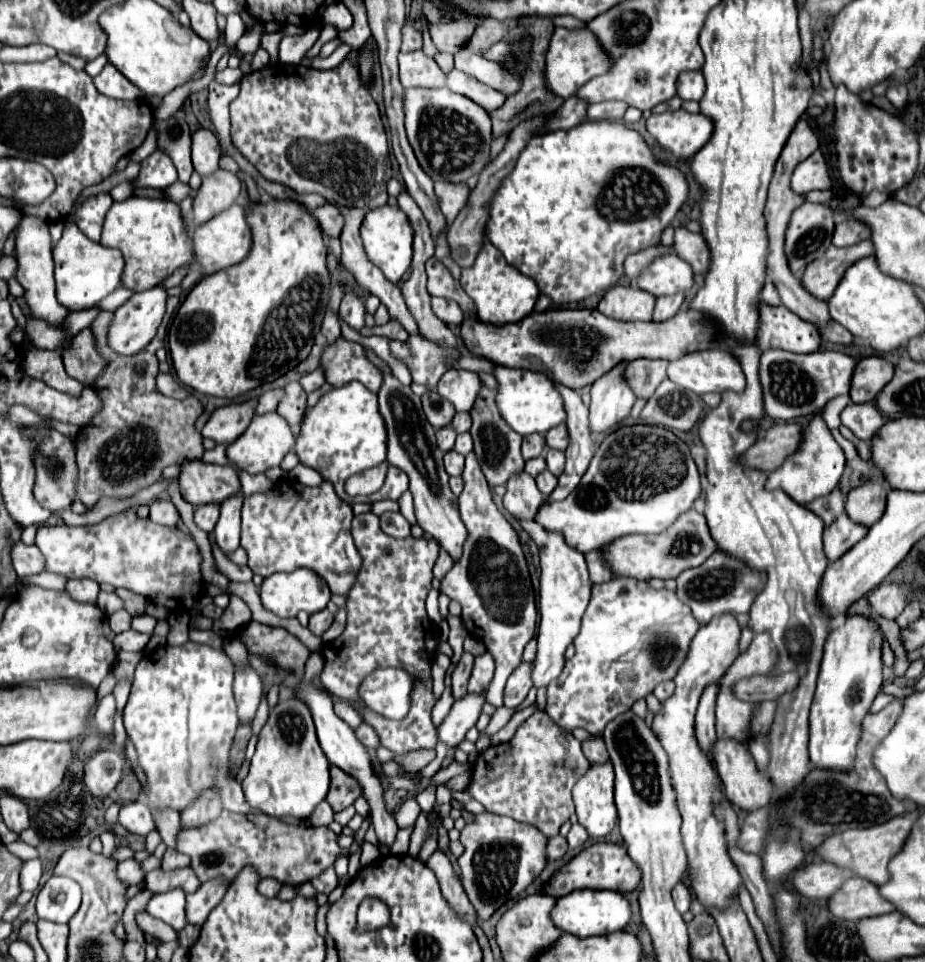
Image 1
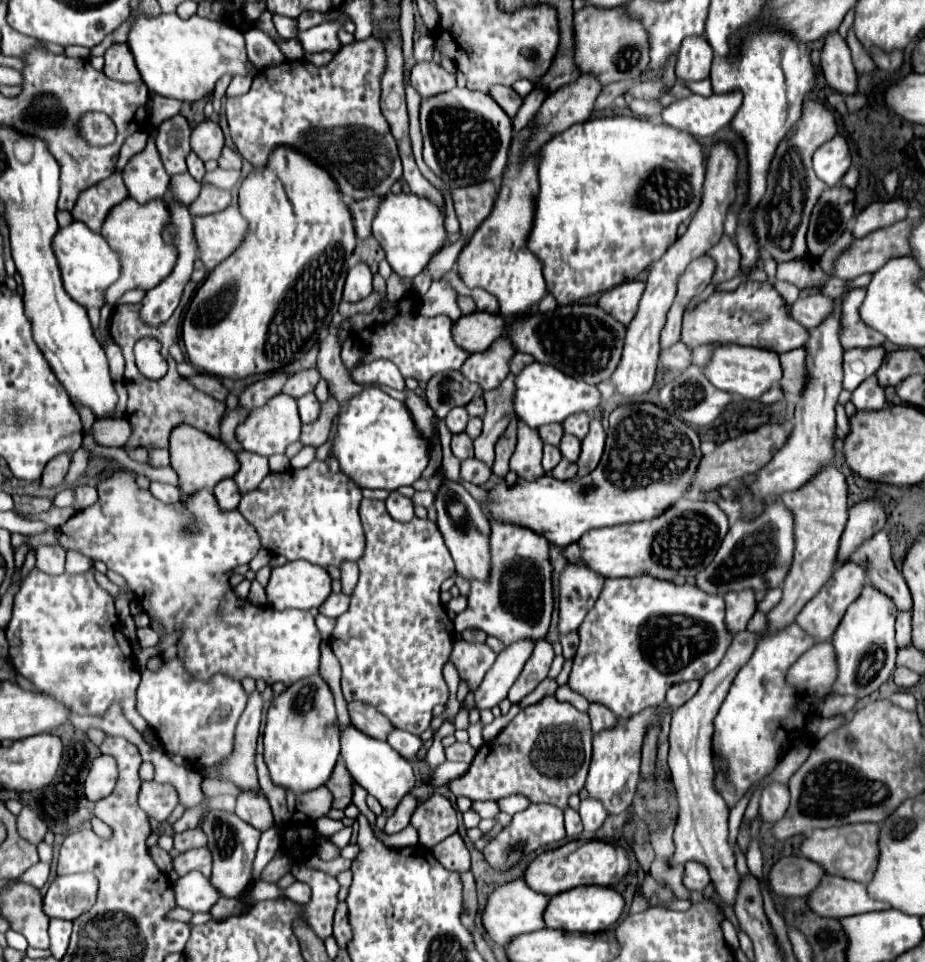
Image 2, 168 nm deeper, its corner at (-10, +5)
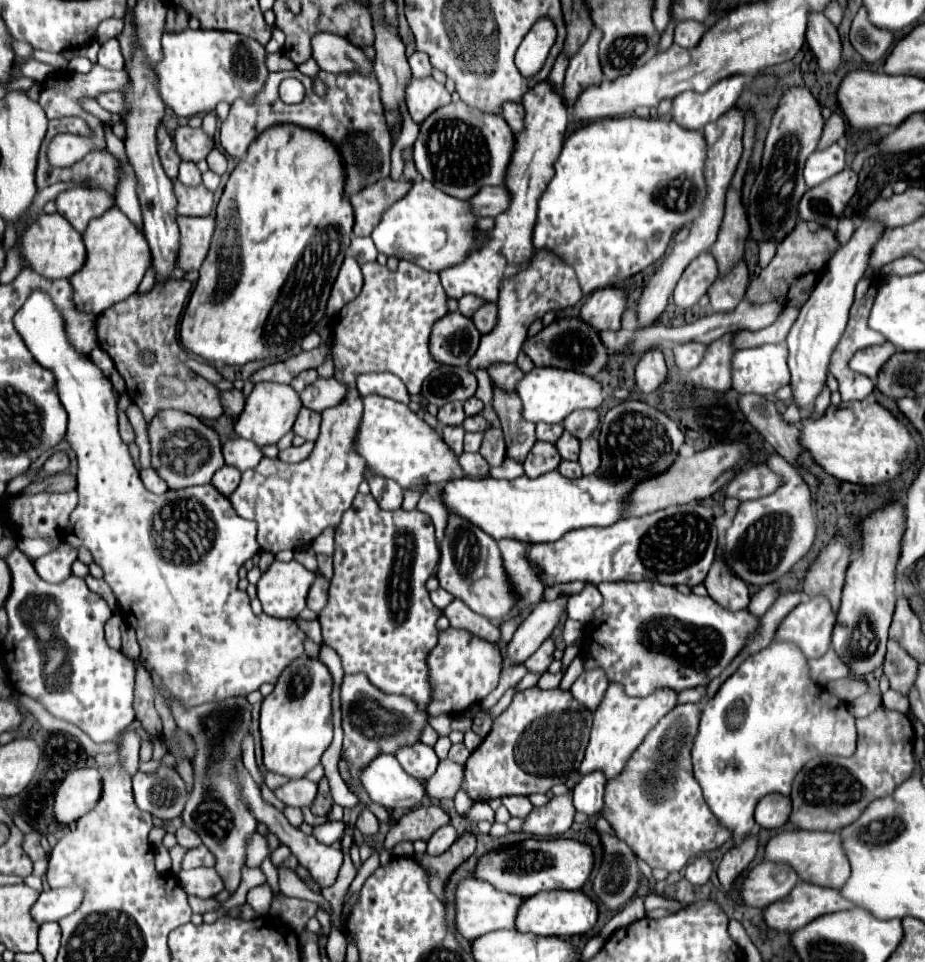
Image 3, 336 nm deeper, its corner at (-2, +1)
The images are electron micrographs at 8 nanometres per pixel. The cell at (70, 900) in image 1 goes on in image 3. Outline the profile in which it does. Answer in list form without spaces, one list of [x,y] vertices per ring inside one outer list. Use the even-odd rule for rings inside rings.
[[[71,886],[71,888],[49,888],[43,890],[39,900],[31,908],[31,916],[37,924],[45,922],[59,922],[61,918],[69,916],[79,908],[83,902],[83,888]]]

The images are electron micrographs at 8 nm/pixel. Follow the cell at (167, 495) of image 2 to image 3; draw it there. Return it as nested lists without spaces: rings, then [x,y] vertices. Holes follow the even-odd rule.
[[[153,468],[149,470],[141,470],[141,482],[145,484],[147,490],[151,490],[153,494],[165,494],[169,488],[167,484],[157,476],[157,472]]]

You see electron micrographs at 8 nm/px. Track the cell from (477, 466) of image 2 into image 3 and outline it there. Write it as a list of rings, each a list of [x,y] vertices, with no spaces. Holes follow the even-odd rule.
[[[463,452],[459,456],[459,464],[461,464],[463,472],[469,478],[483,478],[483,476],[489,474],[489,464],[483,460],[481,454],[467,454],[467,452]]]

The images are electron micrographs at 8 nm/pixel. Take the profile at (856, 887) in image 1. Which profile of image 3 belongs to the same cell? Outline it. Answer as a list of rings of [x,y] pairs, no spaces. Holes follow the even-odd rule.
[[[799,882],[789,896],[765,908],[765,922],[775,930],[795,932],[819,916],[853,908],[857,906],[845,900],[835,888]]]

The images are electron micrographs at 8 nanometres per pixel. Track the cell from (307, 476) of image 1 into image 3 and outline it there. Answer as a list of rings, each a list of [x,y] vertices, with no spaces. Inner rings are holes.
[[[319,376],[315,380],[315,384],[307,386],[301,392],[301,402],[309,410],[323,412],[327,408],[333,408],[333,406],[341,404],[347,398],[347,392],[349,392],[349,386],[335,380],[335,376],[331,376],[331,378]]]

